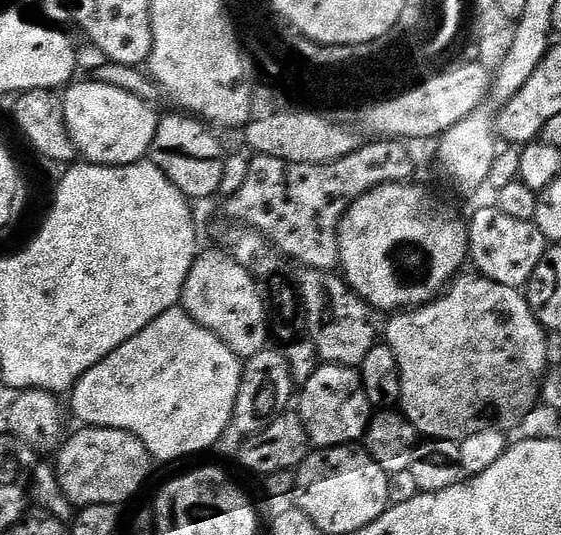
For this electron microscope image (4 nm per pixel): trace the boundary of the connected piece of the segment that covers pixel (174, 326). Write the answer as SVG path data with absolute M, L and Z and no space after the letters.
M172 308L161 312L161 316L157 316L148 326L141 328L141 332L137 332L137 336L125 340L125 344L121 344L113 353L105 356L105 360L101 360L93 368L89 368L89 372L85 372L85 376L79 378L79 381L75 383L75 389L69 394L71 410L83 421L80 423L84 427L100 426L101 428L113 428L135 434L143 442L143 447L156 463L175 462L178 458L187 458L190 454L199 454L202 450L209 449L226 430L229 430L233 408L237 404L237 392L241 388L242 375L243 362L216 334L209 332L201 324L197 324L197 320L188 316L186 310Z

